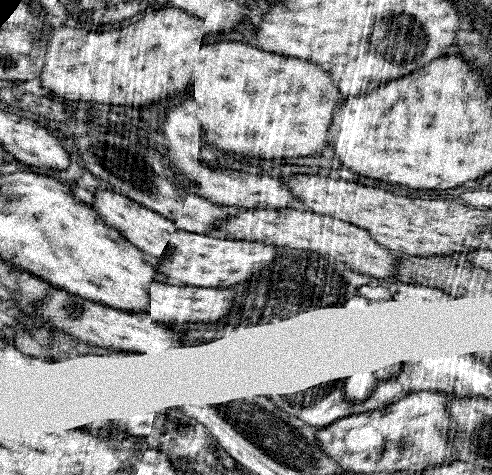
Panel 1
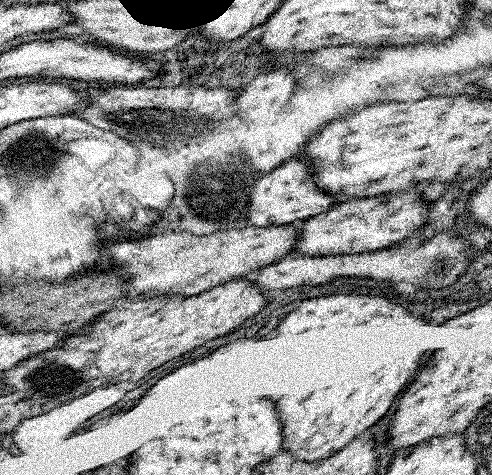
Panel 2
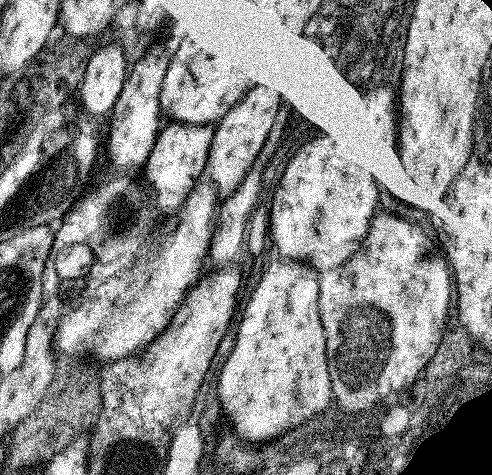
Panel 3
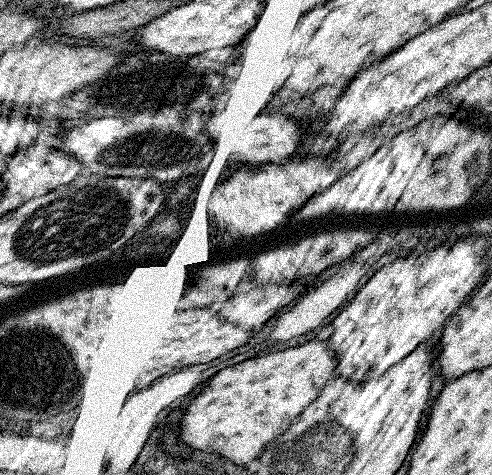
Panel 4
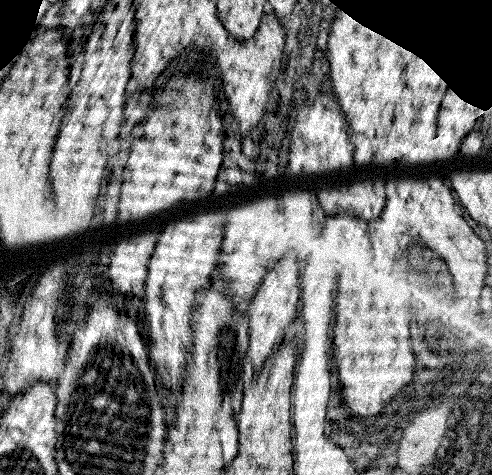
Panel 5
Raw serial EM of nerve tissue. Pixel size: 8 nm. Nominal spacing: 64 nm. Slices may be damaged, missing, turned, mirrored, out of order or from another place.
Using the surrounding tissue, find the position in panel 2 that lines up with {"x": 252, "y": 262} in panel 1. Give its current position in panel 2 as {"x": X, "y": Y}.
{"x": 268, "y": 202}

